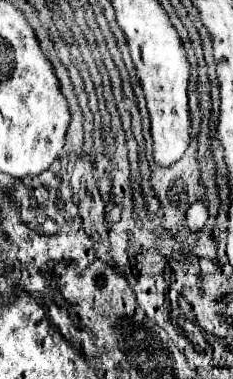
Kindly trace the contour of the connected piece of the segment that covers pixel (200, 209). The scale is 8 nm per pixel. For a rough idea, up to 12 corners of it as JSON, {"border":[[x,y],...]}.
{"border":[[197,201],[187,211],[187,221],[203,227],[209,219],[207,205]]}

